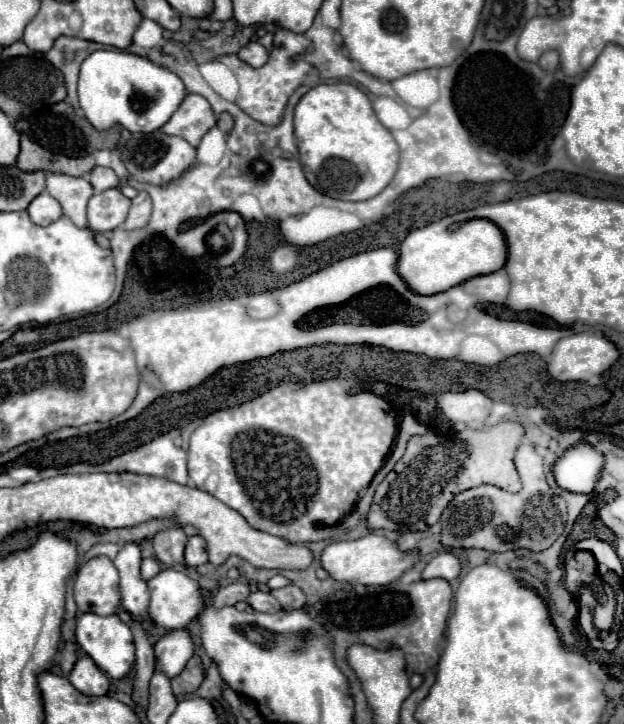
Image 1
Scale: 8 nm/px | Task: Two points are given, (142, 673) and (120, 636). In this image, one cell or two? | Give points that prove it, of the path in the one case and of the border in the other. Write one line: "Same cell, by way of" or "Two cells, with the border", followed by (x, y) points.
Two cells, with the border (130, 625), (131, 631), (133, 632), (136, 657), (135, 666), (133, 667), (132, 674)

